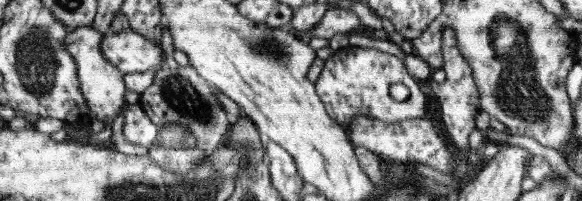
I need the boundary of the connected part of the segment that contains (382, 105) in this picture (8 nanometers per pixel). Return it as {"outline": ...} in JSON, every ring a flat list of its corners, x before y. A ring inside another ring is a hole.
{"outline":[[342,47,325,60,320,73,315,83,316,91,327,106,328,114,340,125,350,126,352,119,362,114,392,124,412,118,426,119,428,116,426,94,420,90,418,82,410,76,404,64,392,54,376,48],[396,83,402,83,410,89,410,97,402,102,394,100,389,94,390,86]]}

